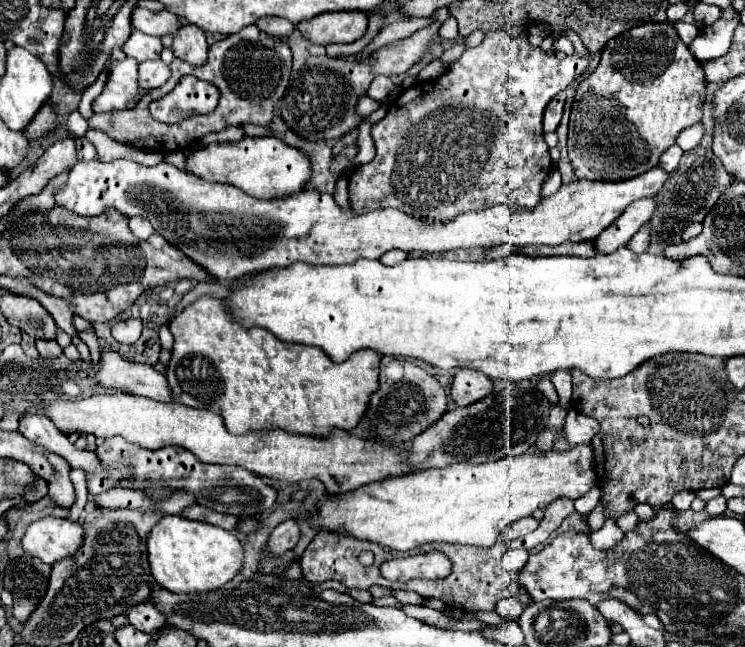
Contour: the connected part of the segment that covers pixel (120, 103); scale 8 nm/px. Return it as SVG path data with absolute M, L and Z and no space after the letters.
M124 58L110 70L110 78L102 94L94 100L94 112L112 112L128 108L128 102L138 94L138 60Z

